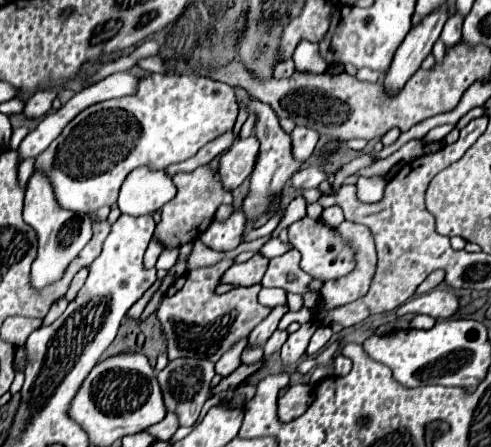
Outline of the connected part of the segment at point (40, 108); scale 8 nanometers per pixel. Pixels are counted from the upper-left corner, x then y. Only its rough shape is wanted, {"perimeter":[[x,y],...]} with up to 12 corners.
{"perimeter":[[36,91],[26,99],[22,115],[46,115],[56,91]]}

